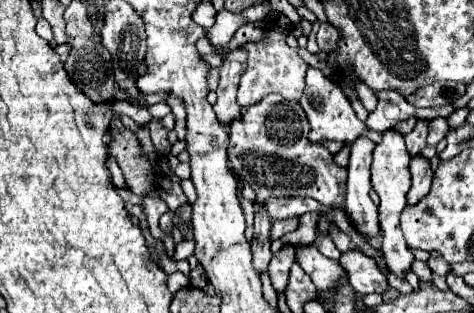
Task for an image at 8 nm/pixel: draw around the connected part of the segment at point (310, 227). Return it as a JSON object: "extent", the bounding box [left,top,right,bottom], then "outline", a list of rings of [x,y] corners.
{"extent":[271,213,320,254],"outline":[[[308,213],[308,215],[302,215],[302,217],[300,217],[300,227],[298,227],[298,231],[287,233],[280,239],[271,242],[272,253],[275,254],[281,245],[288,243],[288,241],[290,241],[290,245],[310,245],[310,243],[314,243],[318,219],[320,219],[320,215],[314,215],[314,213],[312,213],[312,215],[310,215],[310,213]]]}

